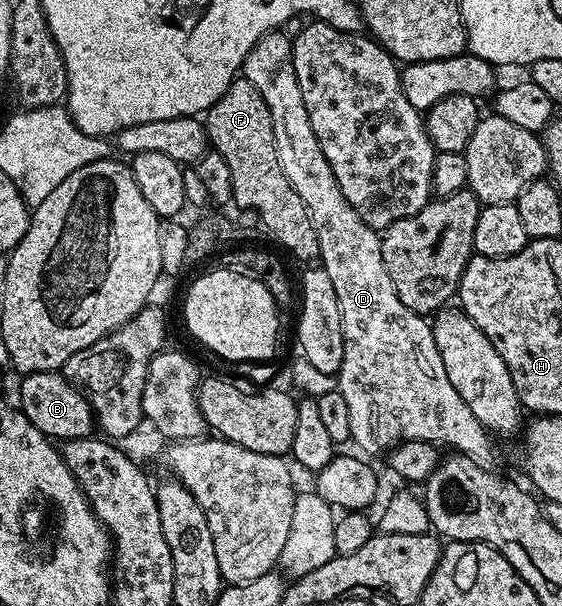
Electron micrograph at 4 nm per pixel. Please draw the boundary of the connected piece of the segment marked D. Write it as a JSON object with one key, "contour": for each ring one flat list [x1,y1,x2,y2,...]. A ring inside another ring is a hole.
{"contour":[[277,30,260,37,260,41,252,45,248,57,243,61,241,74,252,85,256,85,260,97,264,97,264,104,271,114,272,131,275,134,276,152,280,157,281,168,311,215,312,225,315,226,316,235,319,237,320,266,328,273,332,289,336,289,344,337,344,361,340,361,336,390,344,393,344,401,348,405,353,446,358,446,357,450,363,456,371,457,370,455,378,455,381,451,389,452,400,443,419,439,442,449,450,447,446,449,464,454,484,469,494,471,495,440,491,432,487,431,480,421,476,421,476,417,472,417,472,409,464,405,464,397,460,397,452,381,448,381,448,373,444,373,444,361,440,361,440,349,436,349,433,326,423,316,408,309,404,301,400,301,392,285,392,277,388,277,388,269,384,269,379,232,372,230,360,217,360,213,356,213,356,209,348,205,344,193,340,191,340,185,336,185,332,165,328,165,324,149,320,149,320,141,316,141,316,133,312,133,308,109,304,109,300,81,296,81,291,36,282,34,286,33]]}

